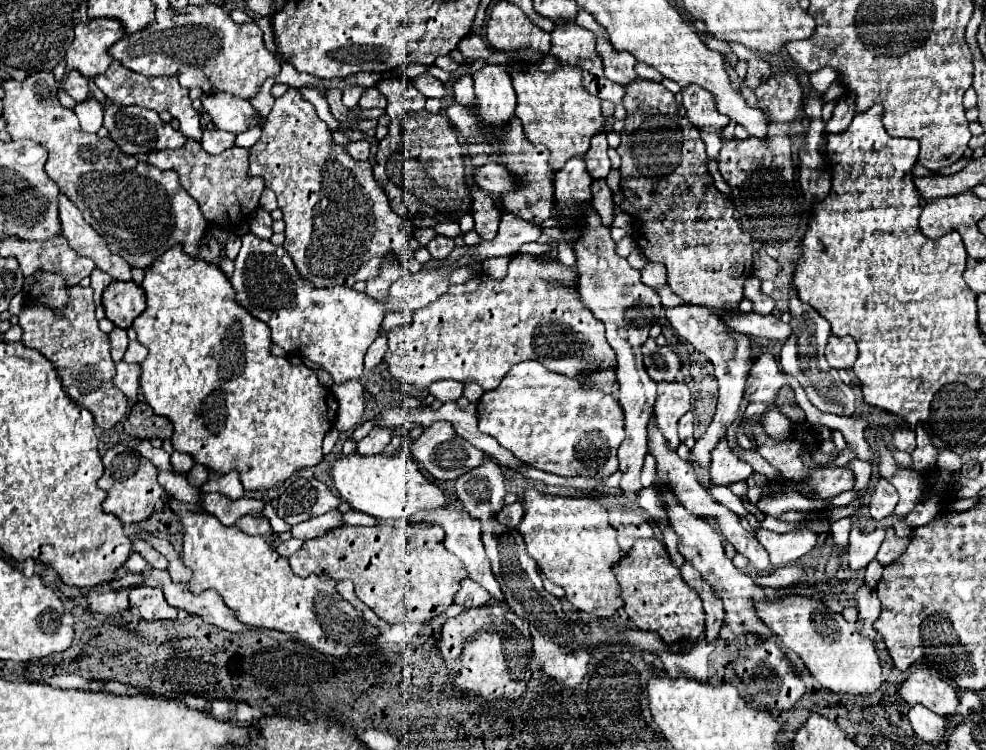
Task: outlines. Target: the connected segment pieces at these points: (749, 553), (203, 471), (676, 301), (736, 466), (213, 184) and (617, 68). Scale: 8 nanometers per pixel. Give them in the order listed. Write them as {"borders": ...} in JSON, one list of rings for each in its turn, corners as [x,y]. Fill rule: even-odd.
{"borders":[[[[652,419],[650,425],[648,425],[648,449],[650,449],[650,453],[652,453],[654,459],[656,459],[656,469],[658,469],[660,481],[666,481],[666,483],[670,485],[670,489],[674,491],[674,495],[678,497],[678,501],[680,501],[686,509],[690,509],[690,511],[696,513],[698,517],[704,517],[704,521],[718,525],[718,529],[720,529],[720,533],[726,537],[726,541],[732,543],[738,553],[746,555],[746,557],[750,559],[750,563],[752,563],[758,571],[774,571],[774,569],[776,569],[776,567],[770,563],[770,557],[768,557],[766,549],[758,543],[758,539],[740,525],[740,517],[734,515],[734,513],[732,513],[730,509],[726,509],[724,505],[716,503],[716,501],[710,497],[710,493],[698,483],[696,473],[694,473],[694,467],[690,467],[688,461],[680,459],[680,457],[676,455],[676,451],[672,451],[672,449],[666,445],[666,441],[662,441],[662,433],[658,433],[658,425],[656,425],[654,419]]],[[[194,465],[192,471],[188,473],[188,483],[192,487],[202,487],[206,483],[206,479],[208,479],[208,469],[202,465]]],[[[668,285],[666,287],[658,287],[656,293],[660,295],[662,299],[662,305],[664,307],[678,307],[678,305],[688,305],[688,301],[684,301],[680,295],[676,295]]],[[[726,433],[720,435],[718,445],[712,451],[712,463],[710,463],[710,473],[716,485],[724,483],[734,483],[734,481],[746,481],[752,475],[752,467],[744,461],[740,461],[728,447],[726,443]]],[[[188,139],[188,145],[182,149],[166,149],[166,153],[152,153],[148,161],[156,167],[172,167],[180,175],[180,185],[194,197],[200,205],[202,215],[210,225],[236,229],[236,225],[244,223],[250,213],[258,207],[258,199],[264,189],[264,181],[260,177],[248,175],[248,149],[230,147],[220,155],[208,155],[196,141]]],[[[606,35],[596,37],[596,51],[602,57],[606,77],[612,79],[614,83],[626,87],[638,79],[638,75],[634,71],[636,59],[630,57],[630,53],[626,53],[626,51],[614,51]]]]}

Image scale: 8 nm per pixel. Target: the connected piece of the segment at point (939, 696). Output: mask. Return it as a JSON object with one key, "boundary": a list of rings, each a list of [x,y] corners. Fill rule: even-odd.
{"boundary":[[[926,665],[912,667],[910,679],[900,687],[900,697],[908,705],[924,705],[926,709],[942,717],[956,715],[958,707],[956,691],[946,681],[942,681],[934,669]]]}

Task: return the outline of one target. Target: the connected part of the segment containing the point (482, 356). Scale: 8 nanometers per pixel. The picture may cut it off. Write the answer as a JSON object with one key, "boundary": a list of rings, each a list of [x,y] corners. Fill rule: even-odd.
{"boundary":[[[532,255],[512,257],[504,281],[496,281],[490,275],[476,275],[464,285],[452,285],[446,297],[438,297],[438,301],[418,309],[408,327],[394,327],[388,331],[388,345],[384,363],[390,373],[398,381],[420,389],[426,389],[440,379],[454,379],[460,383],[478,383],[484,391],[490,391],[500,385],[512,365],[528,359],[572,379],[584,379],[594,365],[608,367],[616,361],[614,351],[604,337],[602,321],[598,321],[578,297],[574,269],[564,267],[556,259],[540,263]]]}

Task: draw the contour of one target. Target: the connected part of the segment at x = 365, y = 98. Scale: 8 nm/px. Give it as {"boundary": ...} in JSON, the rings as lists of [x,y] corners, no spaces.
{"boundary":[[[370,87],[370,89],[364,91],[364,95],[362,95],[362,99],[360,99],[360,105],[362,105],[364,109],[374,109],[374,107],[384,109],[388,103],[386,103],[386,97],[384,97],[382,93],[378,93],[376,87]]]}

